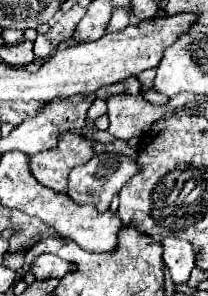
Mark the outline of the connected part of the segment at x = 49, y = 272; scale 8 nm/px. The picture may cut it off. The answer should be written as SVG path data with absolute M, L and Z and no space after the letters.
M42 254L36 258L36 262L32 264L32 274L38 278L38 280L48 280L48 278L64 278L64 274L76 270L72 266L72 262L68 260L62 260L58 256L52 256L52 254Z

